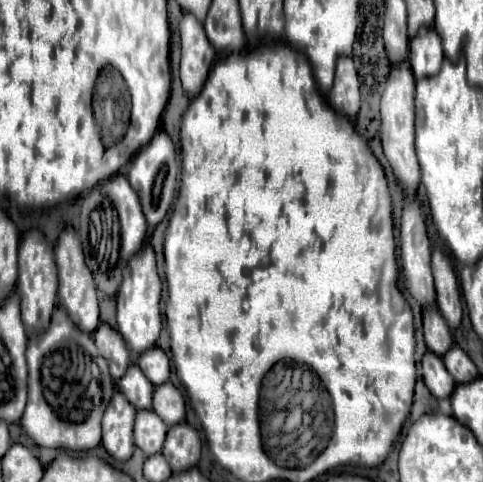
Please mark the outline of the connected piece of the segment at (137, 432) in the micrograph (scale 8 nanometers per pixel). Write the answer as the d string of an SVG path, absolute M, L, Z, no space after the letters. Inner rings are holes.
M138 411L134 423L134 443L144 451L146 457L160 453L162 443L166 439L166 423L154 415L154 411Z

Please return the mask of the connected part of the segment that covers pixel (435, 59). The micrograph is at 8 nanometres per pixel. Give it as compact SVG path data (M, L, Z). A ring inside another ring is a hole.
M422 29L414 39L410 39L408 61L416 79L436 75L440 71L442 59L442 41L434 29Z

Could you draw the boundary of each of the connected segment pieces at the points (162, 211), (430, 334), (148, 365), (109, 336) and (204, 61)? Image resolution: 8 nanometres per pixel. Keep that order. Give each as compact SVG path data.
M158 131L152 137L152 141L136 153L136 157L130 161L130 169L128 169L130 185L134 187L134 191L138 191L138 199L142 203L142 211L144 211L150 227L158 225L166 217L166 213L172 205L172 199L174 199L176 177L178 177L178 165L176 165L174 143L166 135L166 131Z
M428 307L424 311L424 341L428 351L434 351L438 357L446 355L446 351L454 345L452 331L436 307Z
M152 347L150 351L144 351L140 355L140 359L138 359L138 367L142 369L142 373L154 385L162 385L162 383L168 381L168 375L170 375L170 359L158 347Z
M100 325L94 333L92 333L98 353L106 359L110 375L114 381L118 381L124 373L126 367L130 365L130 351L122 339L122 335L118 335L116 329L108 327L108 325Z
M186 13L180 23L182 35L182 61L180 61L180 81L186 95L192 99L200 93L208 71L214 61L214 47L206 39L204 27L194 15Z

